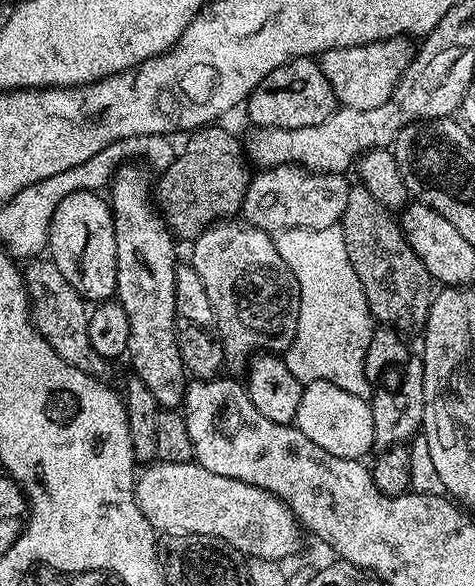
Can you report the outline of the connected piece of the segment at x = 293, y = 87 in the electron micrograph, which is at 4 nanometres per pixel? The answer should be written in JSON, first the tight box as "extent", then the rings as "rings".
{"extent":[247,58,339,129],"rings":[[[316,58],[292,59],[279,69],[267,73],[249,95],[247,108],[249,119],[257,127],[278,127],[279,129],[307,129],[327,121],[339,104],[320,62]]]}

